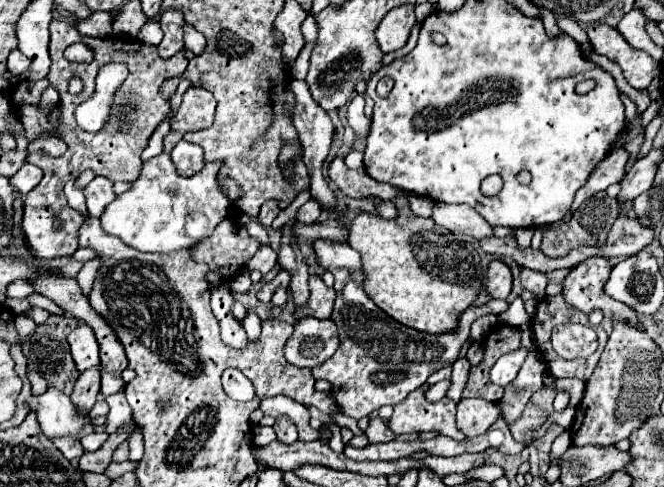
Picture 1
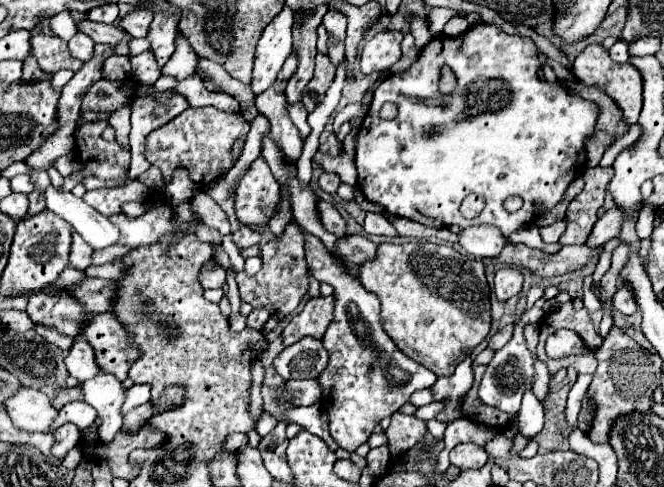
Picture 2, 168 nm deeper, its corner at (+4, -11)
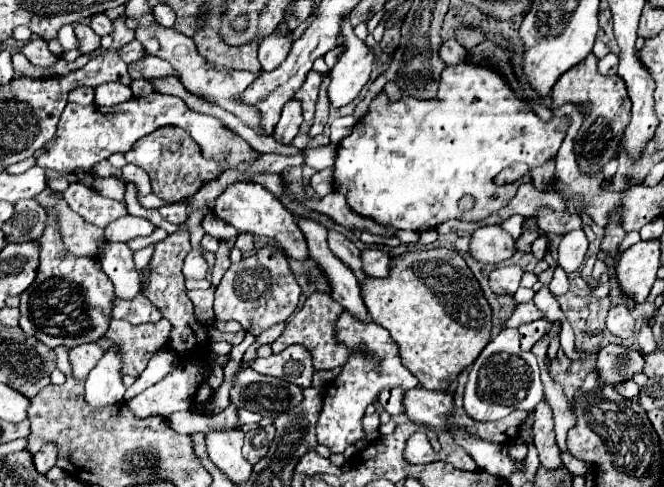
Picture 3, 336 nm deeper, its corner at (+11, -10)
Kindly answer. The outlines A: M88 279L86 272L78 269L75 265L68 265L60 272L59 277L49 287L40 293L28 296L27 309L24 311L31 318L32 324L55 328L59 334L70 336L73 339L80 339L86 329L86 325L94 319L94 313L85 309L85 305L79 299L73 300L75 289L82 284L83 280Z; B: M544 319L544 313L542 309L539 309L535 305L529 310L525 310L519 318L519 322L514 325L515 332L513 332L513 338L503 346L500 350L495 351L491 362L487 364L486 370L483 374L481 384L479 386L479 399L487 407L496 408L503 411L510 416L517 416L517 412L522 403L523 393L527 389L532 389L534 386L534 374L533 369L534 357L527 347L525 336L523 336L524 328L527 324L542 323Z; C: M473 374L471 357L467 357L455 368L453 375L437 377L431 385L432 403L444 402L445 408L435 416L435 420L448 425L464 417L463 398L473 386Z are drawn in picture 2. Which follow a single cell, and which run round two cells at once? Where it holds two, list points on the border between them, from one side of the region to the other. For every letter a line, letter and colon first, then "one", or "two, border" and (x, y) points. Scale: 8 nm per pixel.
A: one
B: one
C: one

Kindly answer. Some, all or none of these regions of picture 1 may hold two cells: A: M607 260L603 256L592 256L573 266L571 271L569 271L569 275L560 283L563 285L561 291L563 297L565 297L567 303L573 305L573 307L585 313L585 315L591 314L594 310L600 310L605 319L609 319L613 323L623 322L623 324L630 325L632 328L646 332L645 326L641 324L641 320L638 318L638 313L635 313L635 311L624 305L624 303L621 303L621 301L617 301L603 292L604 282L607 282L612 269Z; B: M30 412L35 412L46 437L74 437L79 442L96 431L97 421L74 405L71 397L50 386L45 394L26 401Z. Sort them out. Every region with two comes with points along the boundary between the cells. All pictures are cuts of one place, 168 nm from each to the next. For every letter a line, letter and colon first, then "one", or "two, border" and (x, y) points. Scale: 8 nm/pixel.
A: one
B: one

